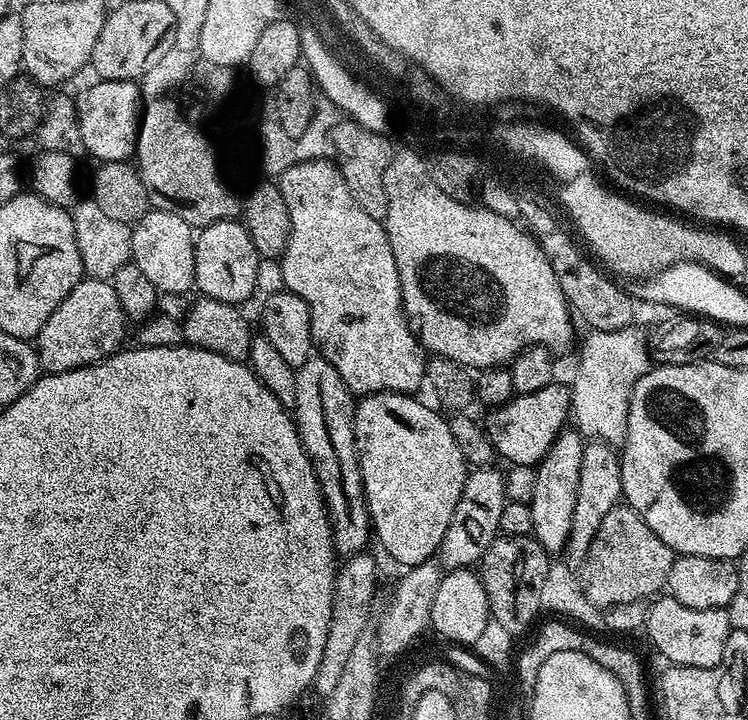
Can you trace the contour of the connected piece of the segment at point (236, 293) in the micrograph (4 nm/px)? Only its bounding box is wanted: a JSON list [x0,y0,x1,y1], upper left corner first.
[195,219,262,305]

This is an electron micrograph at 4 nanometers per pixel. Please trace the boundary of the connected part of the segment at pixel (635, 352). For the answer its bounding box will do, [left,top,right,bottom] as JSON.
[570,326,650,446]

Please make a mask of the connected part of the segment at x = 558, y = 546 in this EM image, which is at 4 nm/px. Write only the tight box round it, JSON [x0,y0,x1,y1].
[532,430,585,554]

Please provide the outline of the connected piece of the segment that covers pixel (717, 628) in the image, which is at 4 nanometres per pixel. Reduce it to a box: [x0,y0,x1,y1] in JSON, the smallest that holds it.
[648,594,732,666]

